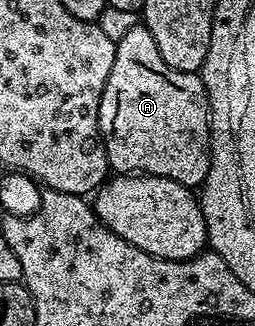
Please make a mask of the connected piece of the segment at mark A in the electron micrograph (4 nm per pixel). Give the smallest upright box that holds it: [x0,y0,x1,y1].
[97,24,209,187]

